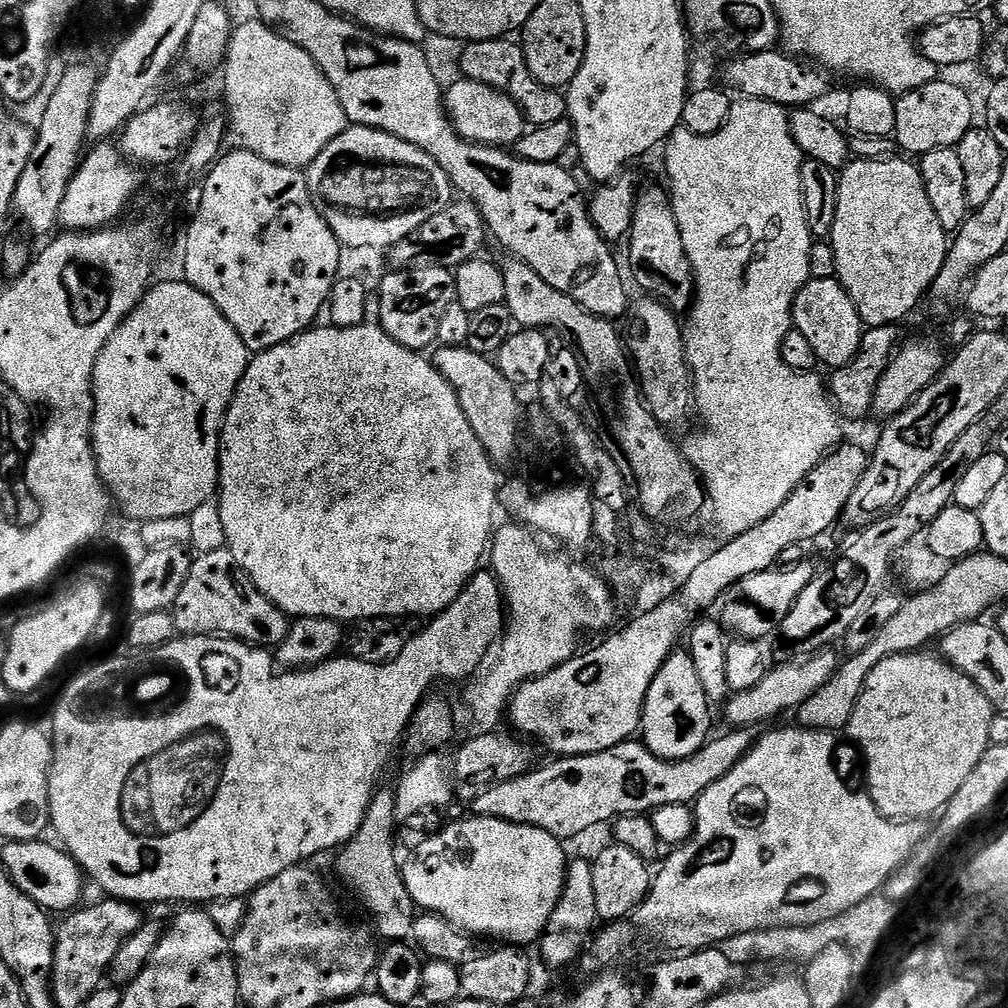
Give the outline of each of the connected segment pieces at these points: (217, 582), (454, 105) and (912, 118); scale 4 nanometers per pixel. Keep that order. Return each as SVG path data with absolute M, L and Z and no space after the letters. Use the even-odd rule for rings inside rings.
M227 547L193 559L186 586L182 586L182 594L178 594L171 613L177 633L243 640L253 646L282 643L290 623L289 617L252 585L252 579L236 565Z
M457 79L457 84L447 85L446 111L460 139L489 146L515 146L524 136L524 113L505 93L473 80Z
M943 78L934 79L913 92L905 92L896 100L894 139L899 151L909 157L919 158L939 148L956 148L973 127L972 100L967 90Z

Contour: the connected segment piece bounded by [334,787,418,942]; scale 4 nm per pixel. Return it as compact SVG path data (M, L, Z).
M381 787L373 795L370 806L362 818L362 826L358 830L358 834L354 834L354 838L350 838L348 843L339 849L338 855L340 857L337 860L335 857L334 868L336 864L336 872L344 879L345 886L364 903L365 910L372 915L372 920L376 923L376 928L374 927L375 935L381 941L384 939L384 942L404 942L411 937L418 909L406 890L404 874L398 860L396 864L396 823L398 823L396 794L391 787L383 788Z

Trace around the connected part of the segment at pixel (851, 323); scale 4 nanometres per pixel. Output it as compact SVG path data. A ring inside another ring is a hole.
M809 279L796 296L792 307L792 323L795 331L800 332L814 346L814 354L821 365L829 364L835 370L846 366L858 354L860 339L864 337L866 326L860 321L858 310L846 294L839 280Z

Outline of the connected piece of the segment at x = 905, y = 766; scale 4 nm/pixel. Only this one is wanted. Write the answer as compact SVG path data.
M928 650L902 652L898 656L887 656L882 662L878 662L878 666L874 666L874 670L870 670L870 674L866 678L864 688L860 691L858 702L854 706L854 714L850 718L846 729L847 735L852 735L853 742L864 751L864 764L868 767L866 791L871 796L876 809L890 820L927 821L928 816L934 815L933 817L935 817L937 814L943 813L954 798L954 794L958 794L958 789L962 786L962 782L966 782L966 778L970 778L970 773L973 772L974 766L978 766L978 762L982 762L982 758L987 754L992 744L990 722L993 715L994 709L992 703L986 698L986 694L982 694L982 690L978 690L976 683L970 678L966 678L966 674L959 672L954 665L948 663L947 660L939 655L933 654L931 656Z

